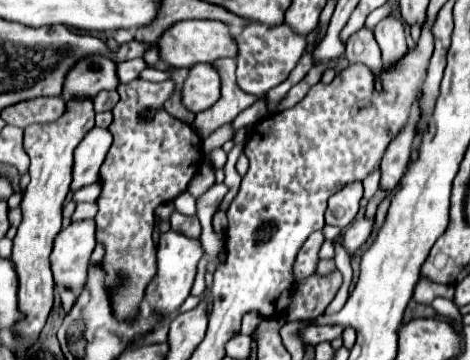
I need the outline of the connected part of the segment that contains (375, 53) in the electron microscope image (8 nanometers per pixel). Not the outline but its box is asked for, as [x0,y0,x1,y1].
[345,27,383,87]

